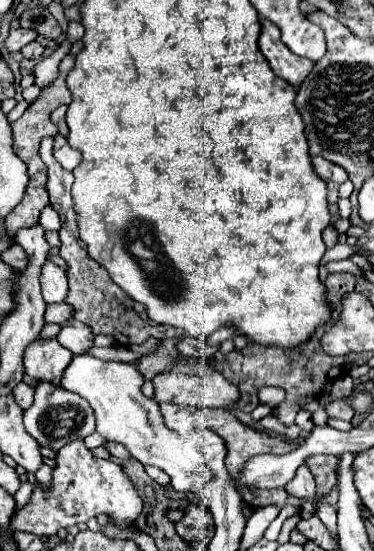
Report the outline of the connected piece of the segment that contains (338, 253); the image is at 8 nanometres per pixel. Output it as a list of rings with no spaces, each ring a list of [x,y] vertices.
[[[335,244],[333,248],[329,248],[329,250],[323,254],[321,264],[327,264],[327,262],[331,262],[331,260],[345,260],[345,258],[349,258],[349,256],[355,254],[355,252],[357,252],[357,250],[351,248],[351,246],[347,246],[347,244]]]

